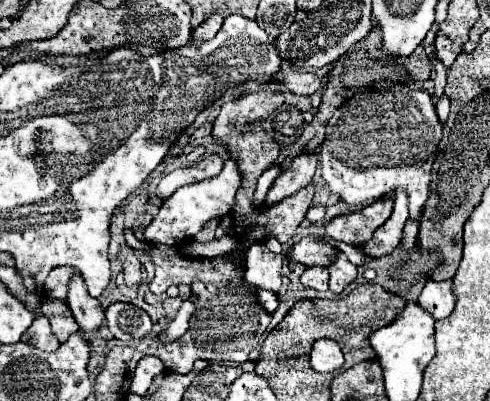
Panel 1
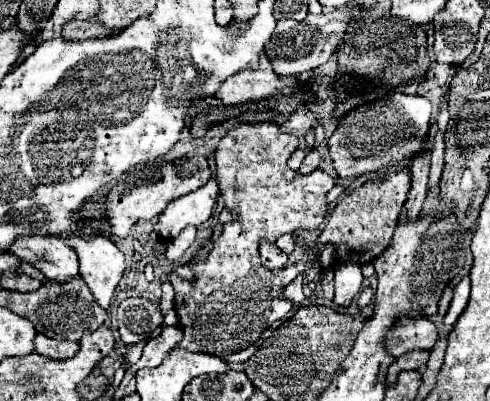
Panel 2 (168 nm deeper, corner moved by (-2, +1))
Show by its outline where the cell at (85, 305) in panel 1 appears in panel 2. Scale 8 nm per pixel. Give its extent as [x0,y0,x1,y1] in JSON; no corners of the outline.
[10,236,80,282]

